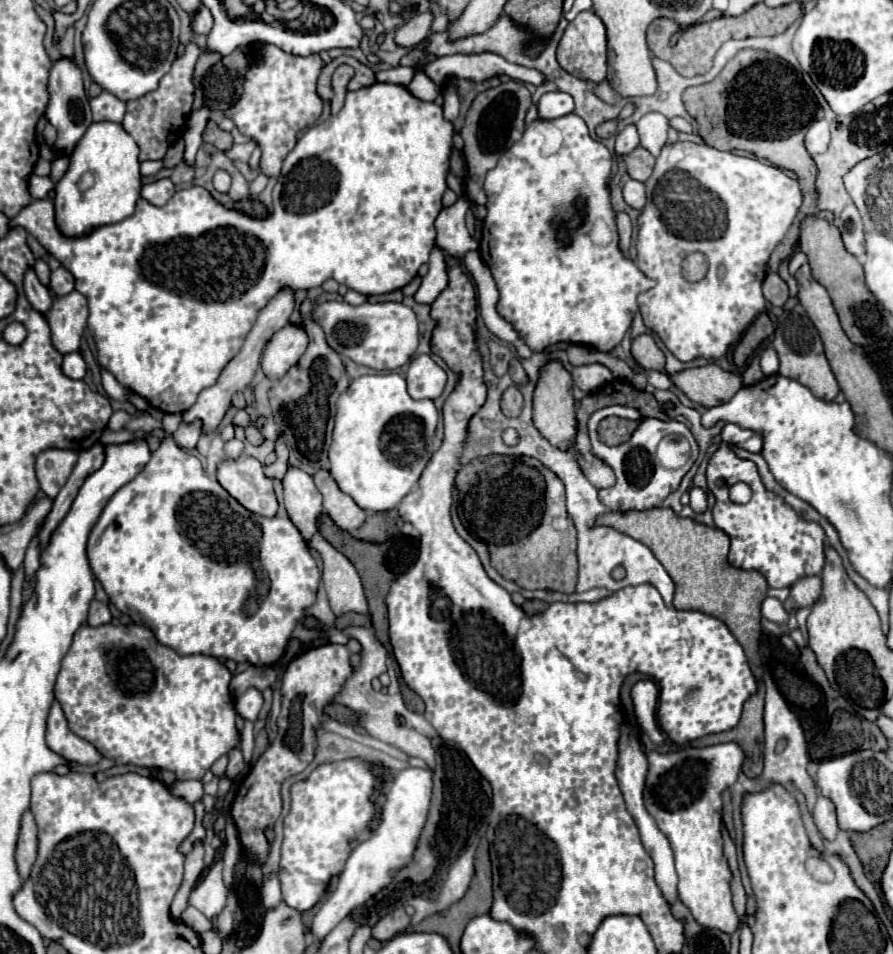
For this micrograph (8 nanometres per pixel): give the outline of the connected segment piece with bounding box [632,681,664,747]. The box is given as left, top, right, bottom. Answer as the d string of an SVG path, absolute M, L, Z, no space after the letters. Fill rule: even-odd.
M638 681L632 687L632 701L634 701L634 711L636 719L642 725L644 733L652 739L654 745L662 747L664 737L656 725L654 713L656 713L656 703L658 703L658 687L652 681Z

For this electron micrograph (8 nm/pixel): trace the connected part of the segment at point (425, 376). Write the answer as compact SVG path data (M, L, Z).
M416 355L406 373L408 393L412 399L436 399L446 385L446 371L430 355Z

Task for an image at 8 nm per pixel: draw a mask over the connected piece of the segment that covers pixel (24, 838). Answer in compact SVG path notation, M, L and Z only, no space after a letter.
M26 811L20 823L20 835L16 843L16 867L22 879L28 879L30 867L36 861L36 849L38 849L36 833L38 833L38 827L34 823L34 817L30 811Z

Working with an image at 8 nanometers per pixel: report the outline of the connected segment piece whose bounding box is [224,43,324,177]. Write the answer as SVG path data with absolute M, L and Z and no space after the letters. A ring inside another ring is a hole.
M254 45L252 65L244 75L244 91L224 115L232 119L242 135L252 137L262 149L260 171L268 177L278 177L286 155L294 149L298 131L312 125L322 113L322 99L316 95L316 79L324 67L320 55L296 57L276 45Z

